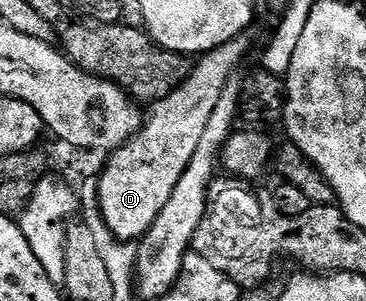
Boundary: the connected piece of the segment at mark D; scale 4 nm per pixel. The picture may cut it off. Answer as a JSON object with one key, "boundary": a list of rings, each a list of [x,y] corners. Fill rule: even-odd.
{"boundary":[[[247,35],[238,36],[235,40],[218,46],[212,52],[205,52],[195,61],[189,71],[188,78],[180,84],[166,98],[155,101],[151,105],[152,117],[143,121],[142,127],[128,143],[115,149],[108,157],[104,171],[98,177],[100,213],[108,223],[108,229],[120,240],[136,242],[143,238],[152,228],[155,220],[162,213],[163,208],[174,194],[175,187],[183,177],[183,172],[190,166],[194,152],[198,150],[198,142],[202,142],[202,133],[206,131],[206,122],[210,122],[210,114],[214,114],[214,106],[230,86],[232,75],[236,67],[244,60],[248,52]]]}

